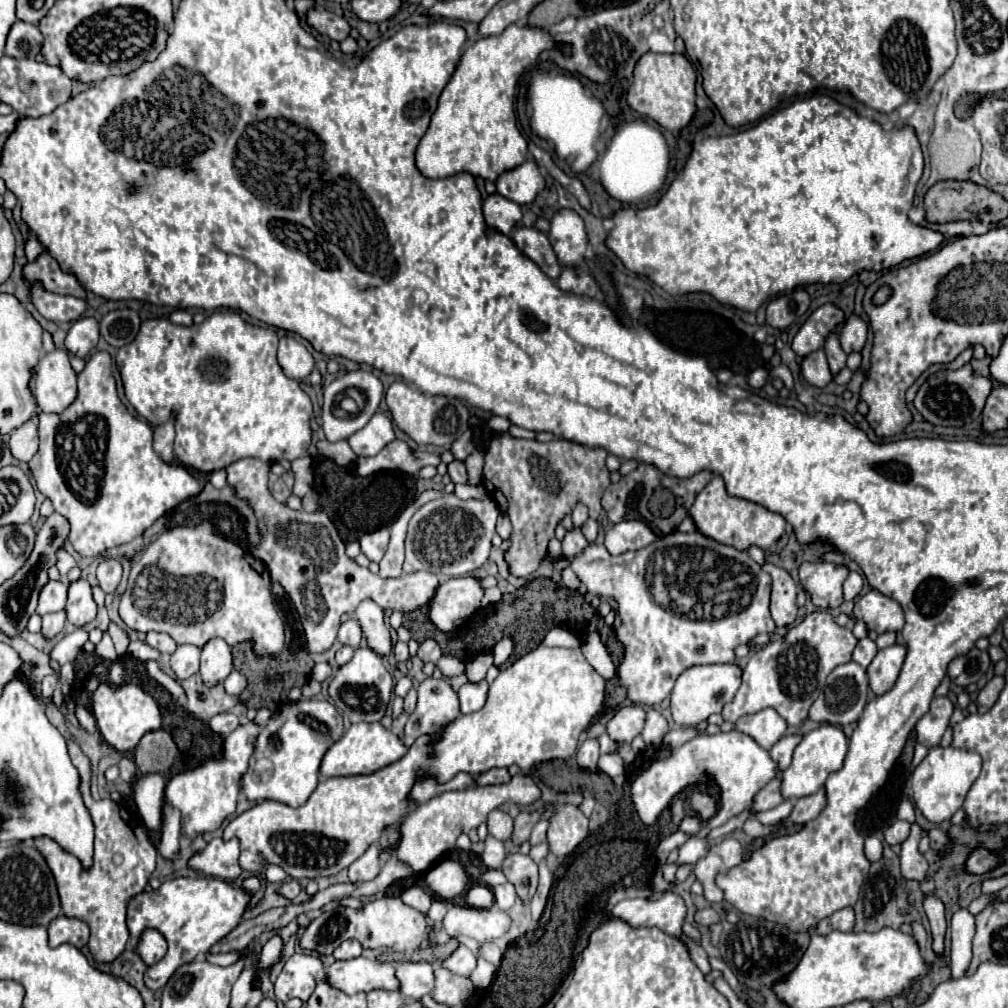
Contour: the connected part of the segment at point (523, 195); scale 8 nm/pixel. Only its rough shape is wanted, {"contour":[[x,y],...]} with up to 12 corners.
{"contour":[[534,161],[504,171],[498,193],[528,205],[544,189]]}

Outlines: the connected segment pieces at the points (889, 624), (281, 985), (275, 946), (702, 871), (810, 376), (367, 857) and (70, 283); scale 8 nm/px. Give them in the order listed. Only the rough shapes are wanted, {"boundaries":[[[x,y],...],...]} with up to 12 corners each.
{"boundaries":[[[872,589],[854,617],[878,635],[904,627],[902,607]],[[296,953],[274,983],[276,999],[306,1001],[324,979],[322,959]],[[272,937],[260,957],[262,967],[274,965],[282,955],[282,939]],[[730,835],[712,843],[694,865],[704,897],[720,903],[714,877],[742,863],[742,845]],[[822,349],[800,363],[804,379],[814,387],[826,387],[832,373]],[[378,845],[348,867],[352,883],[372,881],[382,861]],[[46,249],[24,265],[26,287],[86,297],[76,275],[62,271]]]}

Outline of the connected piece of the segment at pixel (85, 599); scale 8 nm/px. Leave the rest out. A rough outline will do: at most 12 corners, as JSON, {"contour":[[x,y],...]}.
{"contour":[[90,583],[68,587],[67,618],[84,627],[96,617]]}

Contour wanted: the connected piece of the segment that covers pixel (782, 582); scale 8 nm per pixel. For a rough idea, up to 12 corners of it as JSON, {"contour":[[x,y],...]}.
{"contour":[[772,563],[770,613],[776,627],[796,621],[796,581]]}

